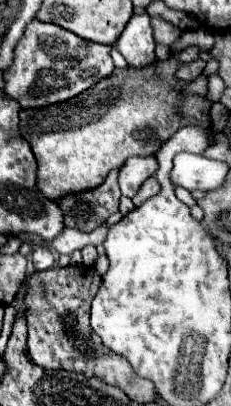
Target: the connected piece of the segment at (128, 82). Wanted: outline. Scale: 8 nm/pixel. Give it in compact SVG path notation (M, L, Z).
M198 46L184 48L178 56L170 56L164 62L154 62L146 68L114 68L110 78L100 80L94 88L78 94L76 98L70 98L66 102L44 106L38 110L22 110L20 112L20 134L22 138L32 146L32 152L38 162L38 190L54 200L60 202L66 194L76 194L80 190L92 190L94 186L100 186L106 178L106 174L112 168L120 168L130 156L152 156L158 152L158 148L182 126L188 124L202 124L208 126L208 110L206 100L200 96L190 96L184 100L182 116L174 114L174 106L180 98L182 86L186 82L176 80L174 72L182 62L198 60Z

